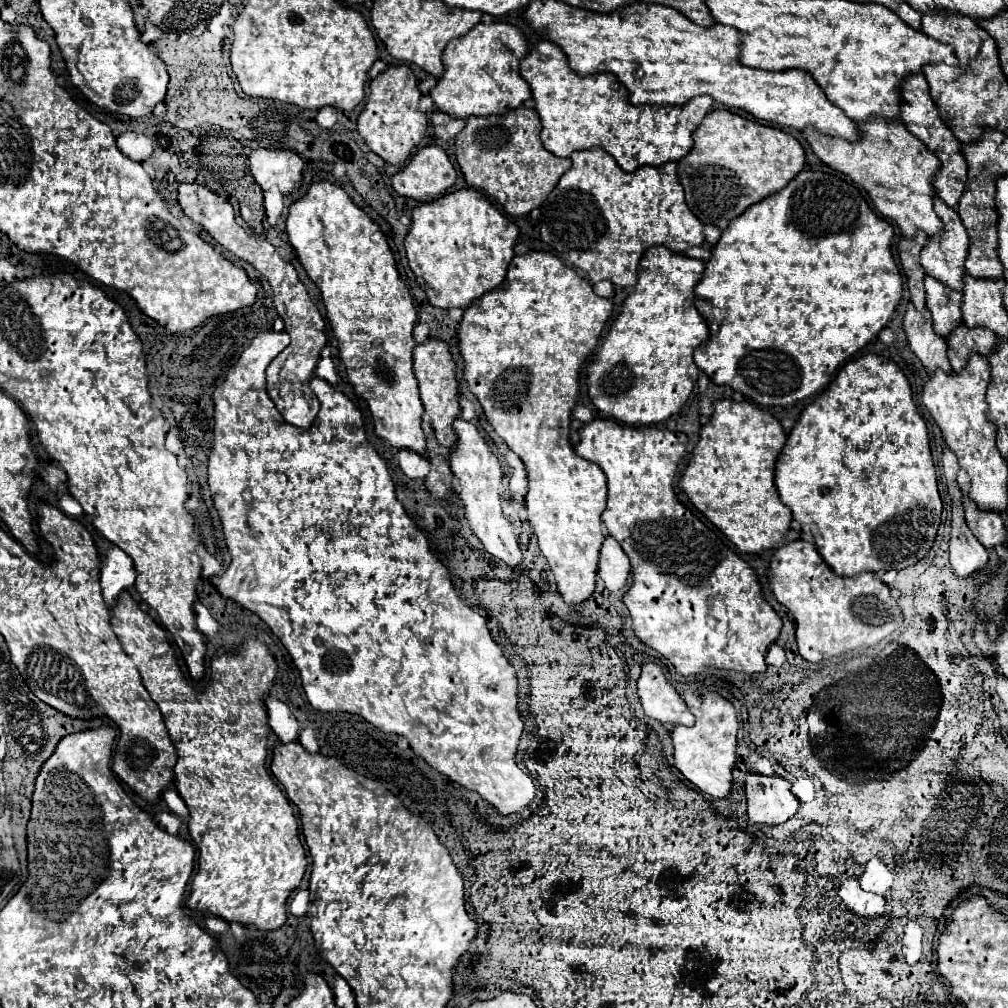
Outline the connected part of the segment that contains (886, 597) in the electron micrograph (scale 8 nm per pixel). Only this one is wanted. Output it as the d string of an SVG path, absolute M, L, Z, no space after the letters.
M794 540L778 548L770 562L770 586L780 604L792 612L796 622L798 652L808 662L834 658L856 648L874 648L902 624L902 610L888 584L872 572L860 576L838 576L820 556L816 546Z

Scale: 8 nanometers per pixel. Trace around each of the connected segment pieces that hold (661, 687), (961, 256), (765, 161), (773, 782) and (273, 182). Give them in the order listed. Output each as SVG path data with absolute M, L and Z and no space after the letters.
M654 662L642 664L642 674L638 678L638 696L646 716L658 722L670 724L694 724L692 712L686 708L680 694L668 684L662 668Z
M934 198L934 210L940 216L940 220L944 222L944 232L940 236L934 236L928 240L928 244L922 250L922 266L926 270L926 274L934 276L938 282L946 284L948 288L954 288L958 292L962 292L962 276L966 274L964 262L966 262L966 252L970 248L970 236L966 234L966 228L962 228L962 220L956 214L956 210L948 208L940 198Z
M712 110L702 124L694 130L694 148L678 162L678 178L686 192L686 204L694 216L724 230L734 218L738 218L748 206L760 202L768 194L782 190L802 168L806 166L806 152L802 144L784 130L764 126L756 120L744 118L730 110Z
M748 772L744 790L748 798L748 820L752 824L782 824L798 810L798 798L790 790L790 782L782 776L764 776Z
M254 148L248 160L252 176L262 190L276 186L282 194L288 194L300 186L304 160L298 154L290 150Z

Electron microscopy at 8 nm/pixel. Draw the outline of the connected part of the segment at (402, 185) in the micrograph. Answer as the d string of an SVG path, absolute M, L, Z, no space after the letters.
M440 146L418 150L412 160L394 174L392 188L406 198L418 202L436 200L446 188L454 186L456 168Z

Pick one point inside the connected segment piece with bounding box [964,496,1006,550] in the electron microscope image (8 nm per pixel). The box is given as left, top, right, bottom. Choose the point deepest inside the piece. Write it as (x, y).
(988, 527)

